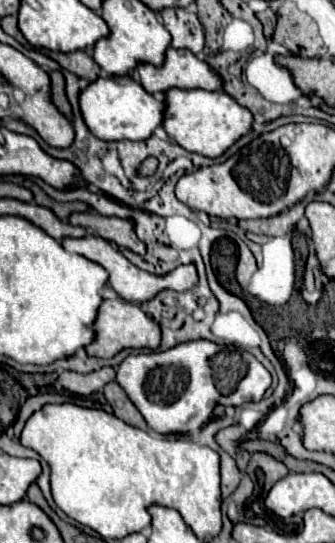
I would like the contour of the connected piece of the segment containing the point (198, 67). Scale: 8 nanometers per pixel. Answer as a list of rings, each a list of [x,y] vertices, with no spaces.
[[[168,48],[166,60],[160,68],[142,64],[138,66],[140,82],[150,94],[166,92],[170,88],[204,88],[204,90],[222,90],[224,80],[212,70],[204,60],[198,60],[190,50]]]

